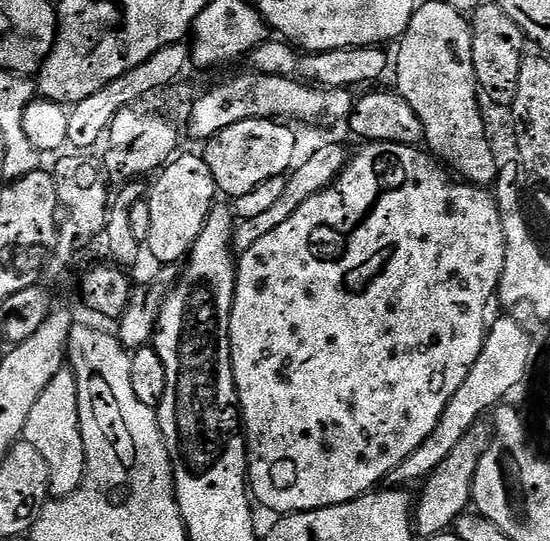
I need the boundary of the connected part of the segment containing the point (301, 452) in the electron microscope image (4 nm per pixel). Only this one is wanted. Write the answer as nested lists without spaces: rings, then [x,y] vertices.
[[[365,143],[361,148],[364,149],[349,159],[334,183],[302,202],[278,230],[270,230],[266,238],[254,242],[250,250],[242,253],[236,266],[236,293],[228,337],[242,431],[248,442],[248,482],[255,503],[275,514],[309,512],[358,499],[383,485],[380,483],[387,481],[393,470],[434,434],[450,398],[466,382],[470,366],[478,362],[486,335],[484,315],[488,303],[491,300],[493,303],[497,295],[506,262],[502,218],[495,195],[487,187],[467,182],[448,184],[449,173],[427,151],[419,152],[419,147],[410,144]]]

